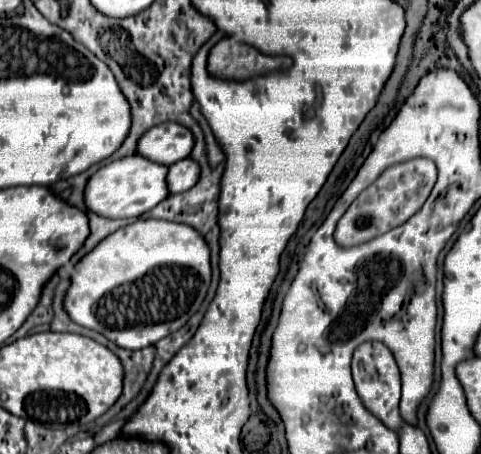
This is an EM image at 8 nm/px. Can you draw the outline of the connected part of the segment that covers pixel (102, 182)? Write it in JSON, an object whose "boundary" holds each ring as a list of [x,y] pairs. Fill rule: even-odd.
{"boundary":[[[131,155],[131,157],[111,161],[109,165],[101,167],[97,173],[89,177],[83,191],[85,205],[91,213],[97,213],[109,219],[139,217],[151,211],[157,203],[161,203],[169,195],[167,183],[165,183],[165,171],[167,167],[161,167],[159,163],[143,159],[141,155]]]}

